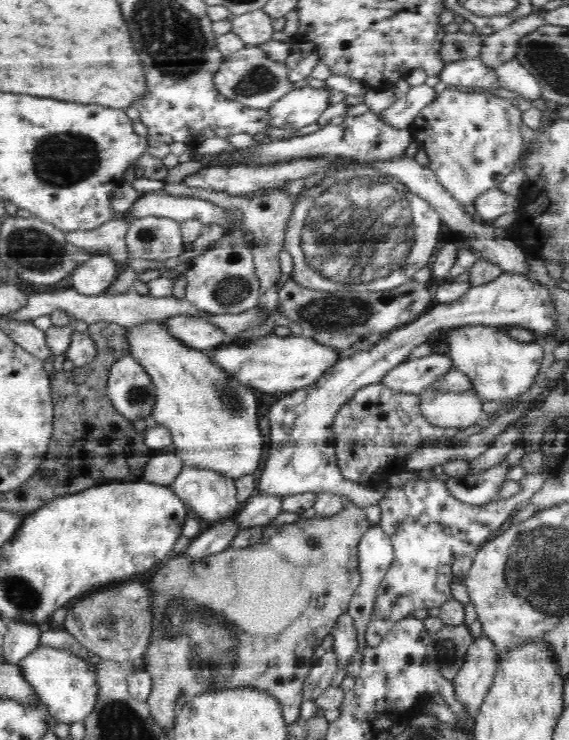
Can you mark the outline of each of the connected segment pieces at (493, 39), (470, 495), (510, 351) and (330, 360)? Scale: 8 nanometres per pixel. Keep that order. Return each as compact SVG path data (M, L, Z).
M536 11L520 17L498 32L485 35L484 44L480 48L478 58L486 67L495 69L504 61L514 59L520 38L524 38L526 34L534 32L536 28L540 28L544 24L546 24L546 21L542 13Z
M505 462L496 464L494 468L488 468L484 472L472 474L468 479L462 477L448 476L446 478L446 488L456 497L466 504L488 504L494 500L501 500L498 496L500 486L508 480L508 468L511 466Z
M476 325L449 329L443 350L454 366L465 374L483 403L506 401L524 394L540 372L544 353L536 342L518 342L497 327Z
M275 334L260 336L252 342L244 342L243 345L242 342L229 339L209 352L212 363L230 373L230 376L243 385L273 395L290 394L300 388L312 386L341 358L337 349L320 344L313 338L295 337L293 334L286 337Z

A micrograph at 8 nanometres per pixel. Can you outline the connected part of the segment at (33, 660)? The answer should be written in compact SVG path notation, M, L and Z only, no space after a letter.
M40 646L32 650L20 664L24 680L30 684L37 700L43 704L53 724L76 724L94 710L100 686L96 683L94 665L64 649Z

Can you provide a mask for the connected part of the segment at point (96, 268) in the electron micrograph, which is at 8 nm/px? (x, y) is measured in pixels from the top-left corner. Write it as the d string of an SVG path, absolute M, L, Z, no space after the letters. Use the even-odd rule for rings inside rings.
M94 254L70 275L70 287L78 294L102 294L115 282L120 267L107 255Z

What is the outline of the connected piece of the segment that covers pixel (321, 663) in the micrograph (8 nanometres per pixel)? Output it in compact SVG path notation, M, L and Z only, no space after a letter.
M331 649L311 667L311 673L304 681L303 700L315 701L322 696L322 692L330 686L333 679L332 672L337 668L336 653Z

